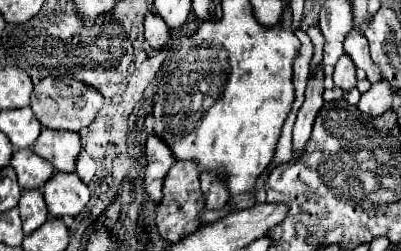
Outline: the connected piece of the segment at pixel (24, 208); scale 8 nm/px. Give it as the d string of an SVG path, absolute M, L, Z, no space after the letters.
M23 191L19 199L19 211L23 219L23 233L29 235L47 221L47 205L41 191Z

